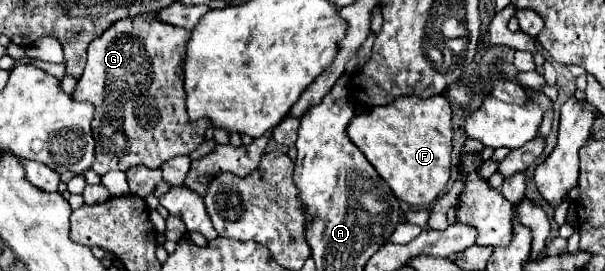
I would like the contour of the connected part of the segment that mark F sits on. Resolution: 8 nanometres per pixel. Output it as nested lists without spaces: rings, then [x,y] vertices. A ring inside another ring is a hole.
[[[400,96],[386,106],[370,108],[352,118],[348,124],[350,140],[364,152],[376,172],[388,182],[394,196],[412,206],[430,206],[450,180],[450,152],[452,152],[452,108],[444,96],[420,98]]]

